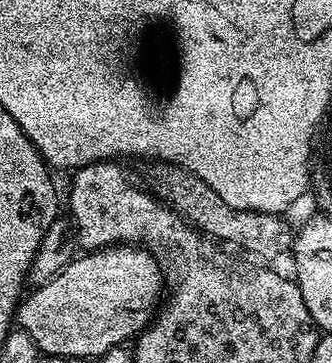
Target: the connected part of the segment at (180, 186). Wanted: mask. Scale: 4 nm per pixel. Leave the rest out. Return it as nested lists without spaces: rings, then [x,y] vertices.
[[[167,163],[156,168],[148,183],[151,192],[205,236],[222,243],[228,241],[264,259],[274,259],[291,248],[292,226],[283,216],[232,208],[208,183],[188,169]]]

